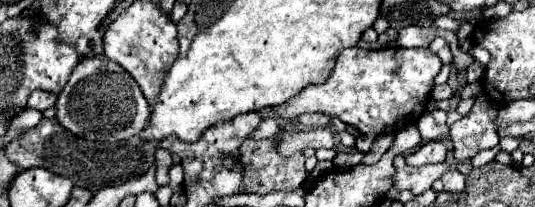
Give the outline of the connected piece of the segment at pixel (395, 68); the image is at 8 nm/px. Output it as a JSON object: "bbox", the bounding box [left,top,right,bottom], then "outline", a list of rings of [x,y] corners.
{"bbox":[276,47,442,135],"outline":[[[350,47],[340,53],[332,77],[322,85],[312,85],[276,107],[276,115],[282,119],[294,119],[302,113],[326,113],[336,115],[340,121],[354,125],[360,133],[382,135],[398,133],[404,125],[416,123],[424,113],[430,99],[432,79],[438,75],[442,63],[430,49],[360,49]]]}

